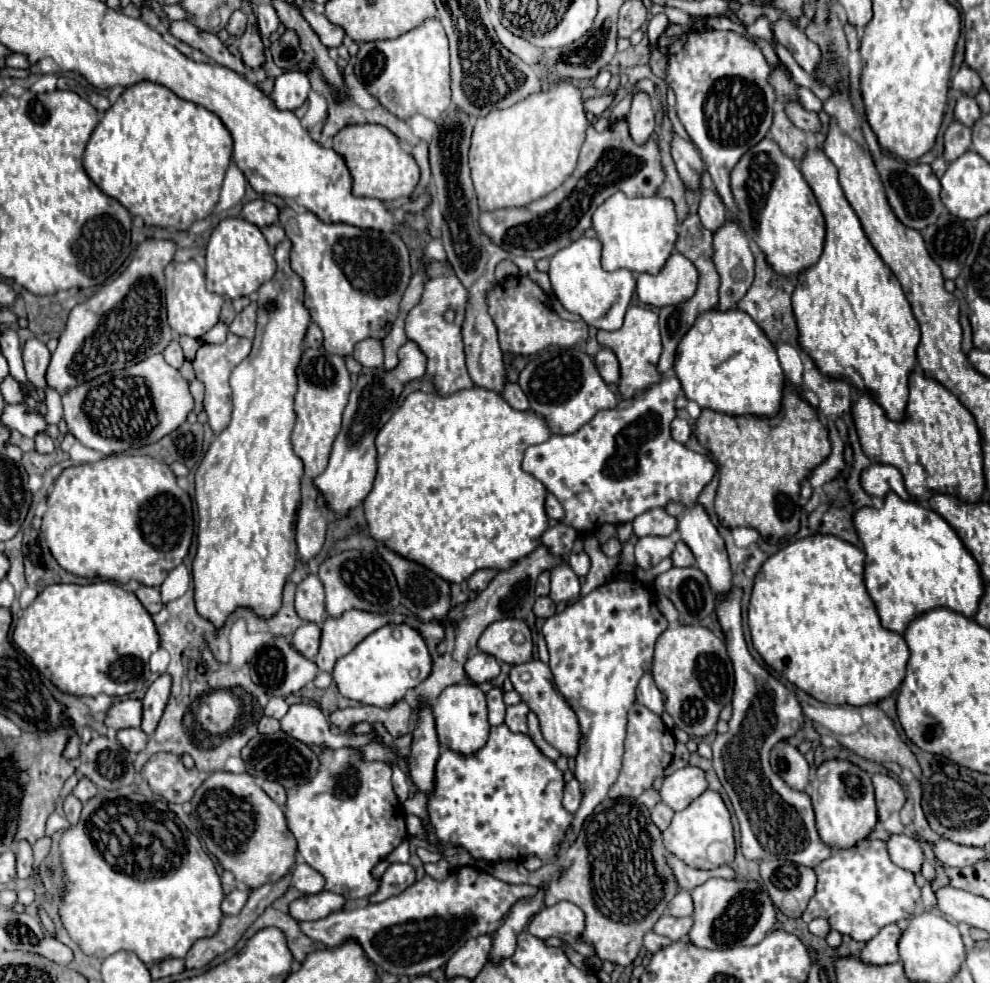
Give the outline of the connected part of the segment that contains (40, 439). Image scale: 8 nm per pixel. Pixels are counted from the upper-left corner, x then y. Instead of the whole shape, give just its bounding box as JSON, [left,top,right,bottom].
[35,433,55,453]

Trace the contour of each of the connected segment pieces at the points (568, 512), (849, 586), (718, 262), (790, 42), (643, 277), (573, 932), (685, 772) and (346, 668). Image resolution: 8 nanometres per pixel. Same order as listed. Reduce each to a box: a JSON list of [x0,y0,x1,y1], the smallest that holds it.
[[523,373,719,535],[749,533,909,705],[713,219,753,311],[771,17,821,73],[637,253,697,307],[529,901,595,958],[659,767,707,811],[333,623,433,707]]

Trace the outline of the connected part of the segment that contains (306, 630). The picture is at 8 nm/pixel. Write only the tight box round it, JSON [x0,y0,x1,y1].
[291,623,321,659]

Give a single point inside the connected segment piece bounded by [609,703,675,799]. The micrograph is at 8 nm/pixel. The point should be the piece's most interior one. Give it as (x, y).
(649, 745)

